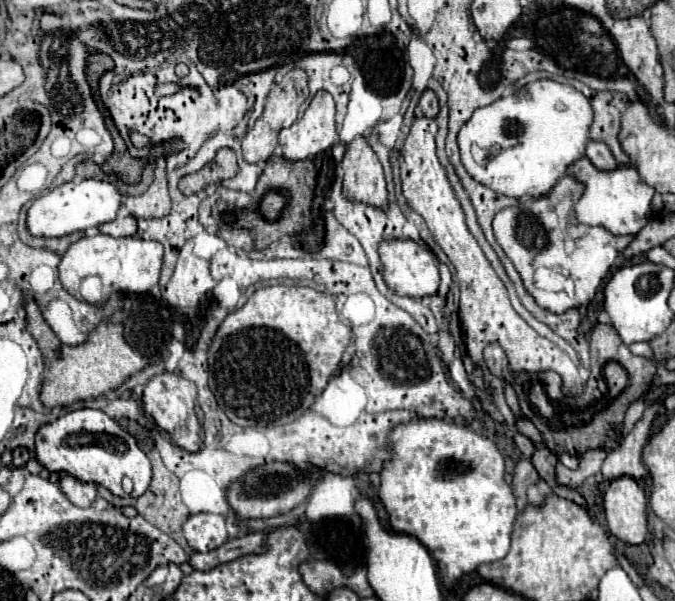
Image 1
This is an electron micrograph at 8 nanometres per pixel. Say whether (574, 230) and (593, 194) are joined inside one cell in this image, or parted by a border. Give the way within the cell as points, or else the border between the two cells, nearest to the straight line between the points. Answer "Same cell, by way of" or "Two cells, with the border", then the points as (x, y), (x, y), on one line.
Two cells, with the border (569, 174), (585, 185), (584, 194), (578, 199), (574, 207), (578, 221), (586, 225), (603, 227), (615, 236), (635, 236)

